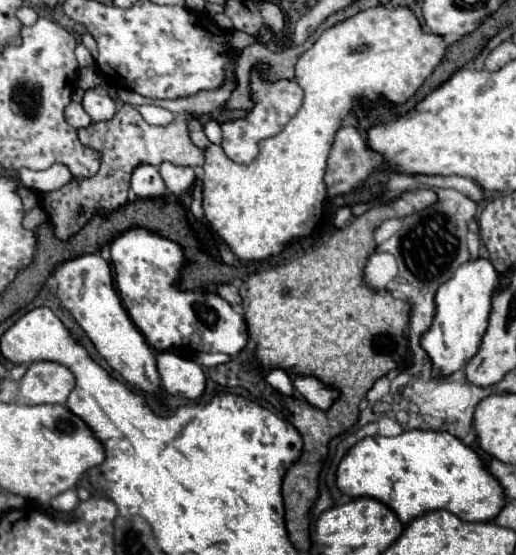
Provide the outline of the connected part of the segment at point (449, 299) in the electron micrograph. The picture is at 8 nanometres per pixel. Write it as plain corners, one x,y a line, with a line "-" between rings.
485,258
469,260
457,268
457,272
439,286
435,296
435,318
431,328
421,336
421,346
427,350
433,362
435,376
447,376
463,368
471,356
479,350
481,338
487,330
487,320
491,314
491,296
499,286
499,274
493,264

